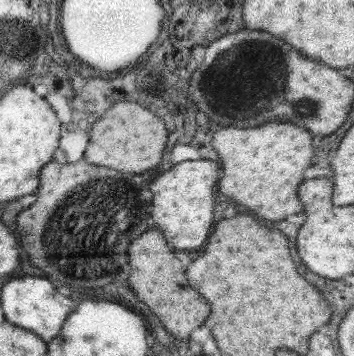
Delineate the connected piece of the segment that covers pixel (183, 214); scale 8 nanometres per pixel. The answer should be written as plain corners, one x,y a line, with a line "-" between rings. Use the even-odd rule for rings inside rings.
180,161
166,173
162,173
152,185
152,219
156,227
164,233
166,243
172,249
196,249
204,245
210,227
212,227
212,209
214,209
214,185
218,181
218,167
212,161

